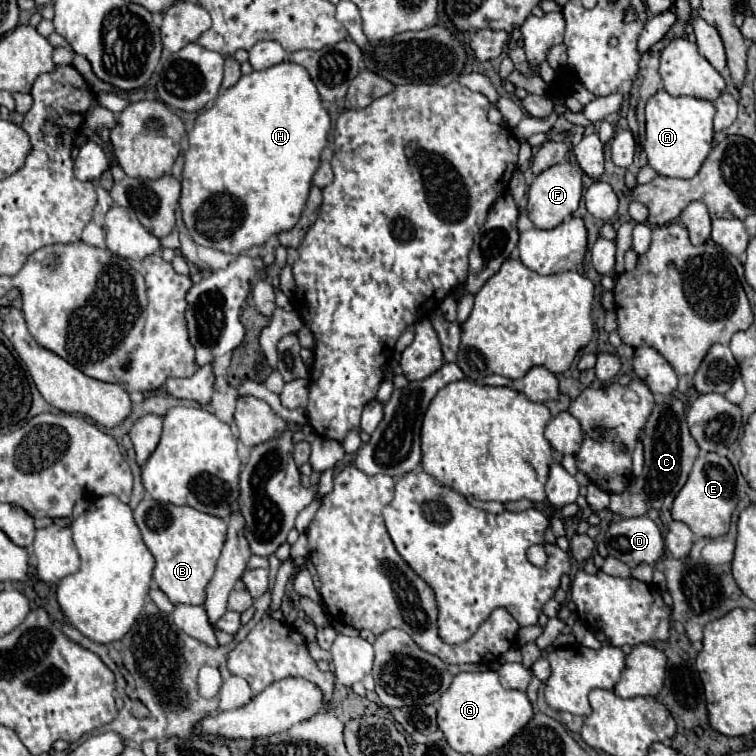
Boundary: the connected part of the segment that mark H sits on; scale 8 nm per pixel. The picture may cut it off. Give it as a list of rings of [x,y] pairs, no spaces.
[[[286,61],[264,71],[242,75],[236,85],[218,95],[210,109],[196,117],[194,129],[188,133],[180,209],[192,241],[202,247],[238,255],[254,245],[264,245],[280,231],[292,229],[306,205],[312,175],[318,169],[324,143],[328,143],[328,131],[330,115],[322,107],[320,95],[304,67]]]

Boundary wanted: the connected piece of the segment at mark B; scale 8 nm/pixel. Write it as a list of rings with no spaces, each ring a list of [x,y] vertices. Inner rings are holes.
[[[144,497],[138,503],[138,507],[134,509],[134,521],[142,533],[146,547],[156,559],[154,581],[166,593],[166,597],[174,605],[202,605],[206,599],[206,585],[214,575],[216,561],[226,541],[226,521],[192,507],[160,503],[150,497]]]

